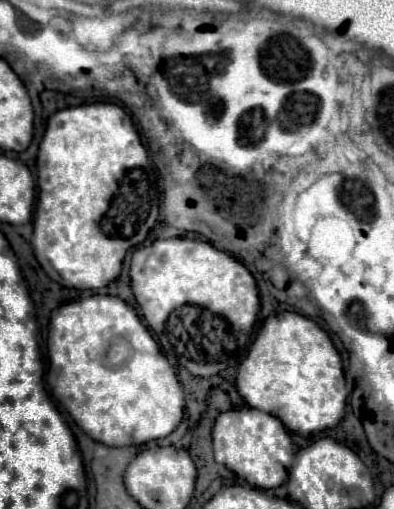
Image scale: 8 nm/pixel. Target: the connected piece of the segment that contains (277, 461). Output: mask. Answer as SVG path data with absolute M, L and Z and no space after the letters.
M238 408L222 412L212 428L214 458L228 470L244 478L256 488L278 488L288 479L289 469L295 456L294 445L284 424L262 410Z

